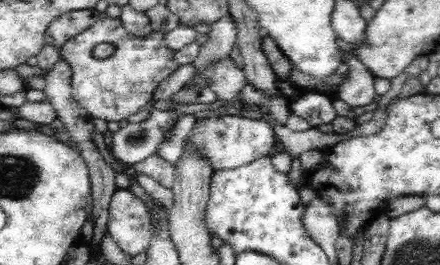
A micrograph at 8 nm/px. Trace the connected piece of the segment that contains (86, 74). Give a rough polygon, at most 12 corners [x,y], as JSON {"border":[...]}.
{"border":[[97,19],[60,50],[94,119],[137,114],[179,68],[166,34]]}

